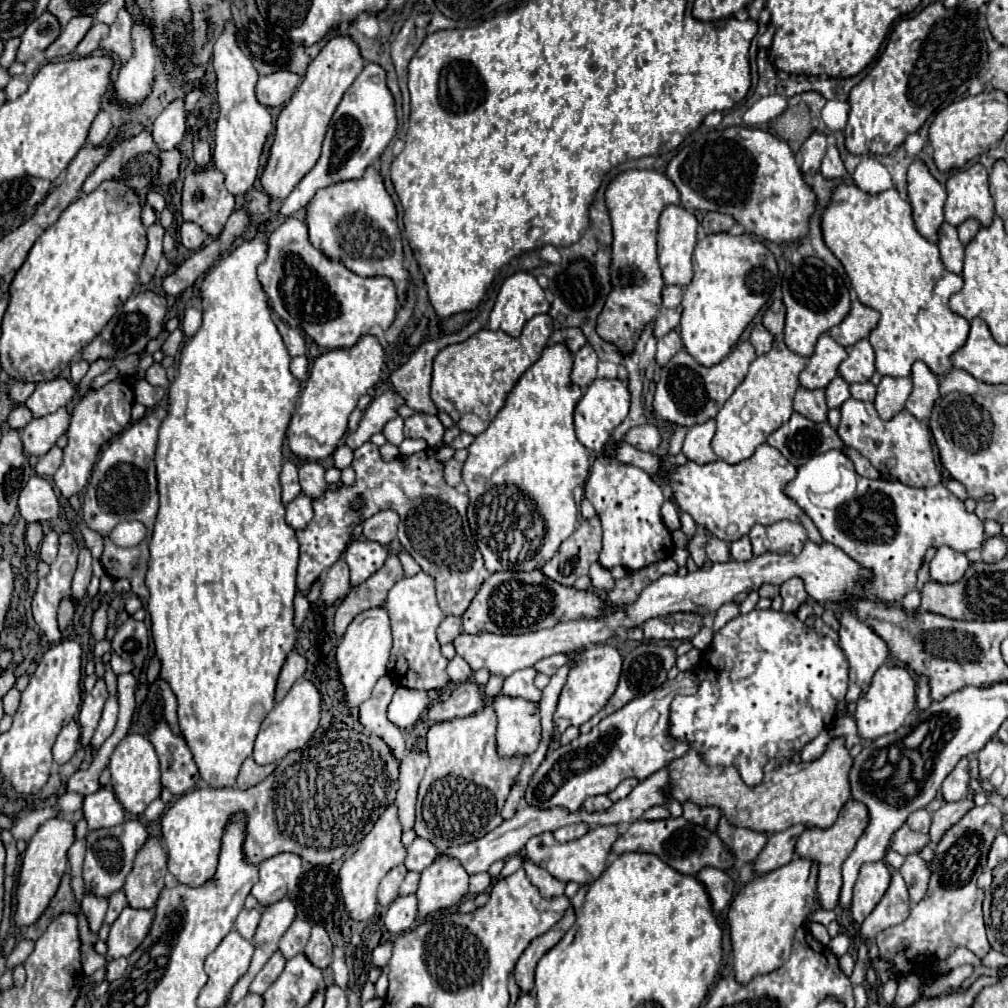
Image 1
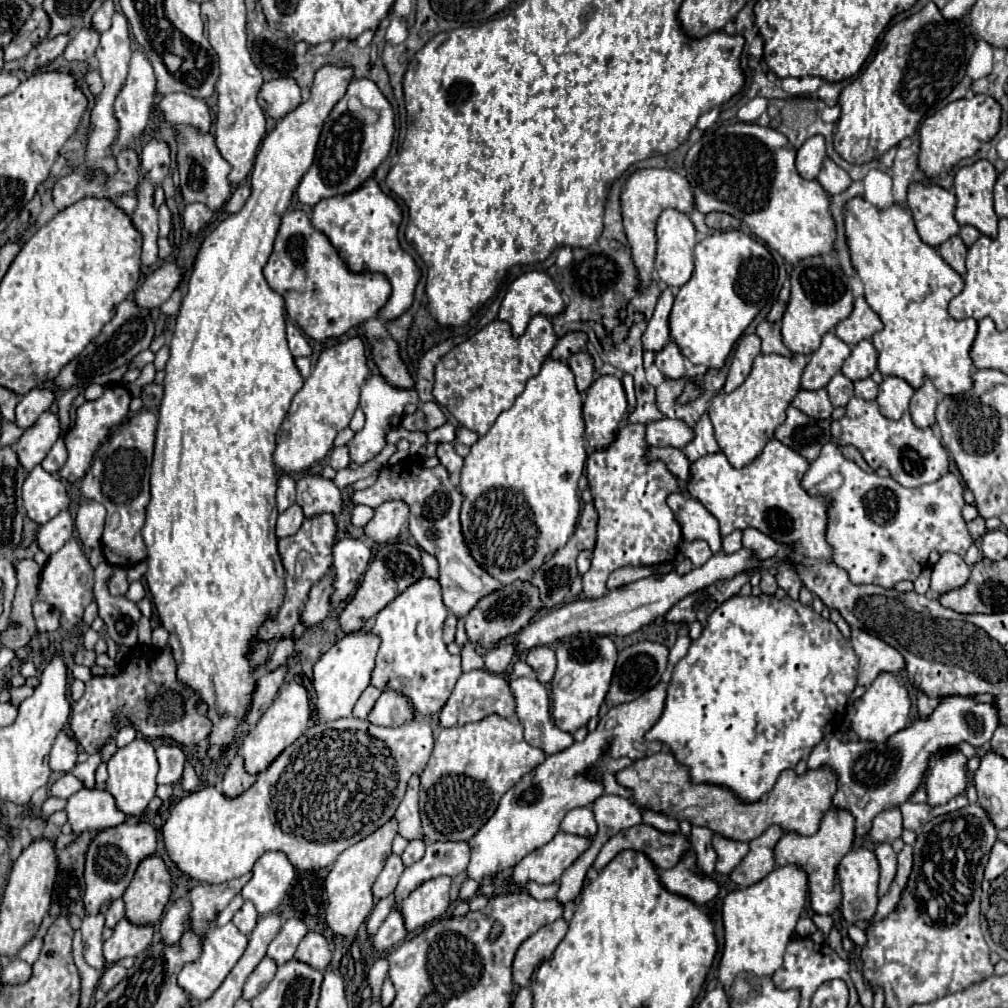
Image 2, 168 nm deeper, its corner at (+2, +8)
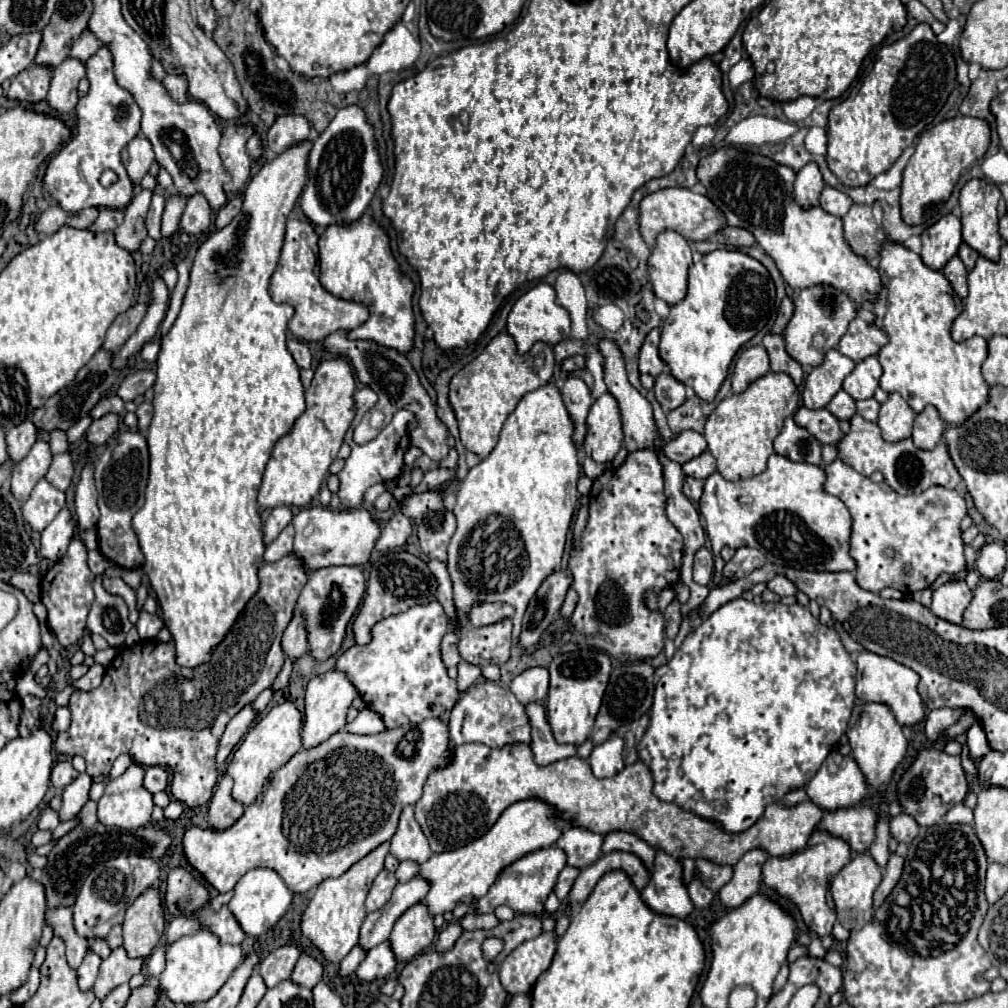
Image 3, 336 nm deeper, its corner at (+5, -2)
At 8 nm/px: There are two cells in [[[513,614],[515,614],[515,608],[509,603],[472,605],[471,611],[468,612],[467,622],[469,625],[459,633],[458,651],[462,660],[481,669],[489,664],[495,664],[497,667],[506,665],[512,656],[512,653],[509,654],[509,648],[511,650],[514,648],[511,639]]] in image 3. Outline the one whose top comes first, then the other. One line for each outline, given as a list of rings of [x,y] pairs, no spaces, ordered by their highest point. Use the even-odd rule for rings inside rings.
[[[495,602],[472,605],[468,612],[467,622],[472,627],[482,627],[495,624],[505,619],[513,618],[515,608],[509,603]]]
[[[505,619],[482,627],[465,626],[459,633],[458,642],[462,660],[481,669],[489,664],[495,664],[497,667],[506,665],[512,656],[512,653],[509,654],[509,648],[514,648],[511,622],[511,619]]]

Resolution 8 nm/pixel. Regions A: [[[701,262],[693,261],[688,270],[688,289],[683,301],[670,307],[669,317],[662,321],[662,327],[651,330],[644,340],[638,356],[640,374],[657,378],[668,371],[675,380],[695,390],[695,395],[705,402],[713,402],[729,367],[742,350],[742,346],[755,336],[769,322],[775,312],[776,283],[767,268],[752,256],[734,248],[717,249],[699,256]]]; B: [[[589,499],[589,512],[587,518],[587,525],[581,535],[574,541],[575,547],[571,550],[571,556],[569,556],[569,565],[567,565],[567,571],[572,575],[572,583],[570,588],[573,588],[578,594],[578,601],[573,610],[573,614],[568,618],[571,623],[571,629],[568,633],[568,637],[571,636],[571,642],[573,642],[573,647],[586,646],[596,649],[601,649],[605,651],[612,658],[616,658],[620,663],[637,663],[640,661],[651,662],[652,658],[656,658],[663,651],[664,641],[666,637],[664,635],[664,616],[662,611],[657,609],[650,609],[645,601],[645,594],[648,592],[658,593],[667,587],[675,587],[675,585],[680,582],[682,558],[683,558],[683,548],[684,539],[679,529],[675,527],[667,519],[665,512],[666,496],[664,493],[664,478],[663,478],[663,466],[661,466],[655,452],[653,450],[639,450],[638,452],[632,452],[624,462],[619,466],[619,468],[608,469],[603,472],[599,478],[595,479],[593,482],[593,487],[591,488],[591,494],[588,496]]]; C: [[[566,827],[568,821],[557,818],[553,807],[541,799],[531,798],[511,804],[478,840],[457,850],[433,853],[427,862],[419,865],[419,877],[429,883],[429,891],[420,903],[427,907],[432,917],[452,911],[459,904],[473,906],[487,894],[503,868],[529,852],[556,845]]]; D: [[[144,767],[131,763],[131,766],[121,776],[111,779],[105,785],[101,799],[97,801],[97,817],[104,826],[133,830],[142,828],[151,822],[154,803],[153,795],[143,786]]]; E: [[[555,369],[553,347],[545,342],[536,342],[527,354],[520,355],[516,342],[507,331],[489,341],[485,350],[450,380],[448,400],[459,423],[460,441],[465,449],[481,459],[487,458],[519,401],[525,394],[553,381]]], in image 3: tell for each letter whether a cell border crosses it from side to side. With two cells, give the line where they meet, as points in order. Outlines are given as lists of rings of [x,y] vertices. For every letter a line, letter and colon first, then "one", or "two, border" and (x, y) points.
A: two, border (660, 328), (657, 346), (658, 355), (667, 369)
B: one
C: one
D: one
E: one

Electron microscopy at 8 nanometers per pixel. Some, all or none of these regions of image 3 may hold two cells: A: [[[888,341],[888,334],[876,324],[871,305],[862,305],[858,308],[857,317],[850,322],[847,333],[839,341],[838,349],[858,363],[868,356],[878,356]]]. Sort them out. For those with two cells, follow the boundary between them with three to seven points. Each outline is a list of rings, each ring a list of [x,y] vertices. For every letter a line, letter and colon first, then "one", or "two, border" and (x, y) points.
A: one

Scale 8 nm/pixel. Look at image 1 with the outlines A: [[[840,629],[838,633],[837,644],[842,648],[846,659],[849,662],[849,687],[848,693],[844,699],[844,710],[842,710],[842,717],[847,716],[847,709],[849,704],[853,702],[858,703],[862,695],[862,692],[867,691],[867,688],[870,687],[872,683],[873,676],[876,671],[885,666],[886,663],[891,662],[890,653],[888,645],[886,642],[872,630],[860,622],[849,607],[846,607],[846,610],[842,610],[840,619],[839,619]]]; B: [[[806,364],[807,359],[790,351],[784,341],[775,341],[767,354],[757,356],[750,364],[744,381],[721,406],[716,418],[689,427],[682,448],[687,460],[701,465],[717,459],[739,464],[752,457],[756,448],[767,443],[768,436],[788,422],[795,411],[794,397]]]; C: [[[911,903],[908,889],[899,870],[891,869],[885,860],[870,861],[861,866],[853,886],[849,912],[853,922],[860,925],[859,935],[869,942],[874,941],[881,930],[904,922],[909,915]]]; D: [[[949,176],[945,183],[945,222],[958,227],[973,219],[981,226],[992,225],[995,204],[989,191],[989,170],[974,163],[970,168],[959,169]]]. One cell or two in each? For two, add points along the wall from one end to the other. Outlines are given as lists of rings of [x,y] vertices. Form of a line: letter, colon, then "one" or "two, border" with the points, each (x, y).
A: one
B: two, border (715, 419), (715, 431), (710, 444), (713, 453), (718, 458)
C: two, border (891, 869), (886, 889), (861, 925)
D: one

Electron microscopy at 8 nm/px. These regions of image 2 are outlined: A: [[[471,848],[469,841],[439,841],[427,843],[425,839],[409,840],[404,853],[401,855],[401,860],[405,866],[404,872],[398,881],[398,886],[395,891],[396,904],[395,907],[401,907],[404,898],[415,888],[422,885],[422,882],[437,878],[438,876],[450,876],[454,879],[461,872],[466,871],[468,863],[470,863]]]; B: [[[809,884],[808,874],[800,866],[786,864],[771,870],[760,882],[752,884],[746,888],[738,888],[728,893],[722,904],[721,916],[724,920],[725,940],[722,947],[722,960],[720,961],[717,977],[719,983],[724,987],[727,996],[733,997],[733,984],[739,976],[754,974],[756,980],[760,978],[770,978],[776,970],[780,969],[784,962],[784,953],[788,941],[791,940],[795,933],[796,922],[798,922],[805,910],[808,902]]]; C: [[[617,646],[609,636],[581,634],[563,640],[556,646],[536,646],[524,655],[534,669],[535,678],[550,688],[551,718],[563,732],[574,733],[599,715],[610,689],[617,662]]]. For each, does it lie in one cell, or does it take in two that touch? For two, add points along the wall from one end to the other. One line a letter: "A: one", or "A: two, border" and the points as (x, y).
A: two, border (427, 843), (419, 860), (405, 867)
B: one
C: two, border (554, 646), (556, 666), (549, 686)

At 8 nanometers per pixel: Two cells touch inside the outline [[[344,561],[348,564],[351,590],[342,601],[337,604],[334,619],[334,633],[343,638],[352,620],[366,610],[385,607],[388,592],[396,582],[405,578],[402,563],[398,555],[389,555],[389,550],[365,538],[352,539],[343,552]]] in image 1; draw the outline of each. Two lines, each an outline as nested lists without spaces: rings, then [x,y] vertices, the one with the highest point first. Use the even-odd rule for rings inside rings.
[[[365,538],[352,539],[343,552],[344,561],[348,564],[350,586],[358,586],[382,568],[389,558],[389,550]]]
[[[389,555],[382,568],[358,586],[351,587],[348,595],[337,604],[334,633],[343,638],[352,620],[366,610],[385,607],[388,592],[396,582],[405,578],[398,555]]]

